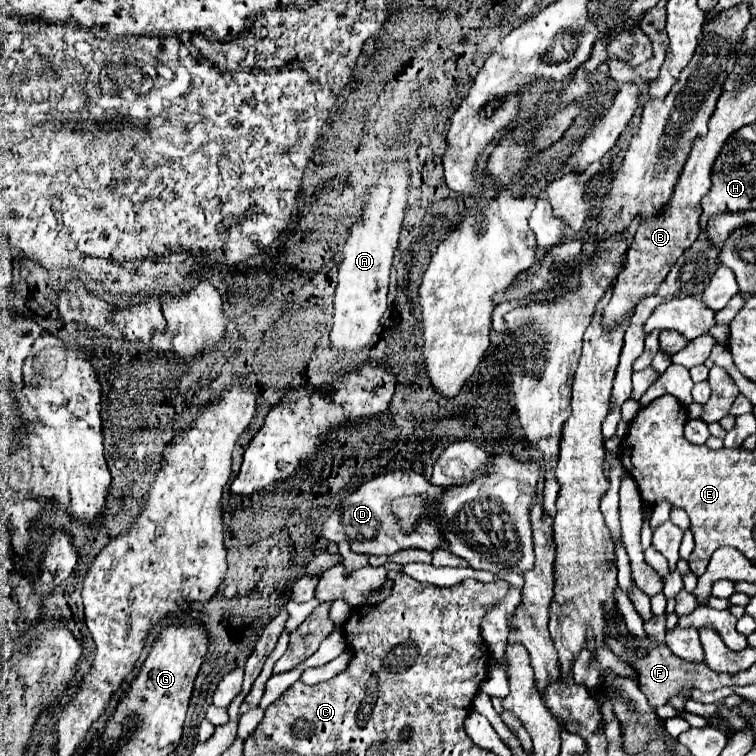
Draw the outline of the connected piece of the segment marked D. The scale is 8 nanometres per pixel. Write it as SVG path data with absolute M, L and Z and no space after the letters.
M396 470L376 476L360 484L352 494L348 494L340 502L340 506L322 524L322 536L334 544L348 540L350 548L362 554L394 554L404 548L422 548L426 552L434 552L444 544L438 524L434 524L432 520L422 520L422 524L418 524L418 528L412 534L404 534L398 528L394 514L390 512L390 504L398 496L424 496L426 500L436 500L440 494L442 488L430 484L422 474L414 470Z

